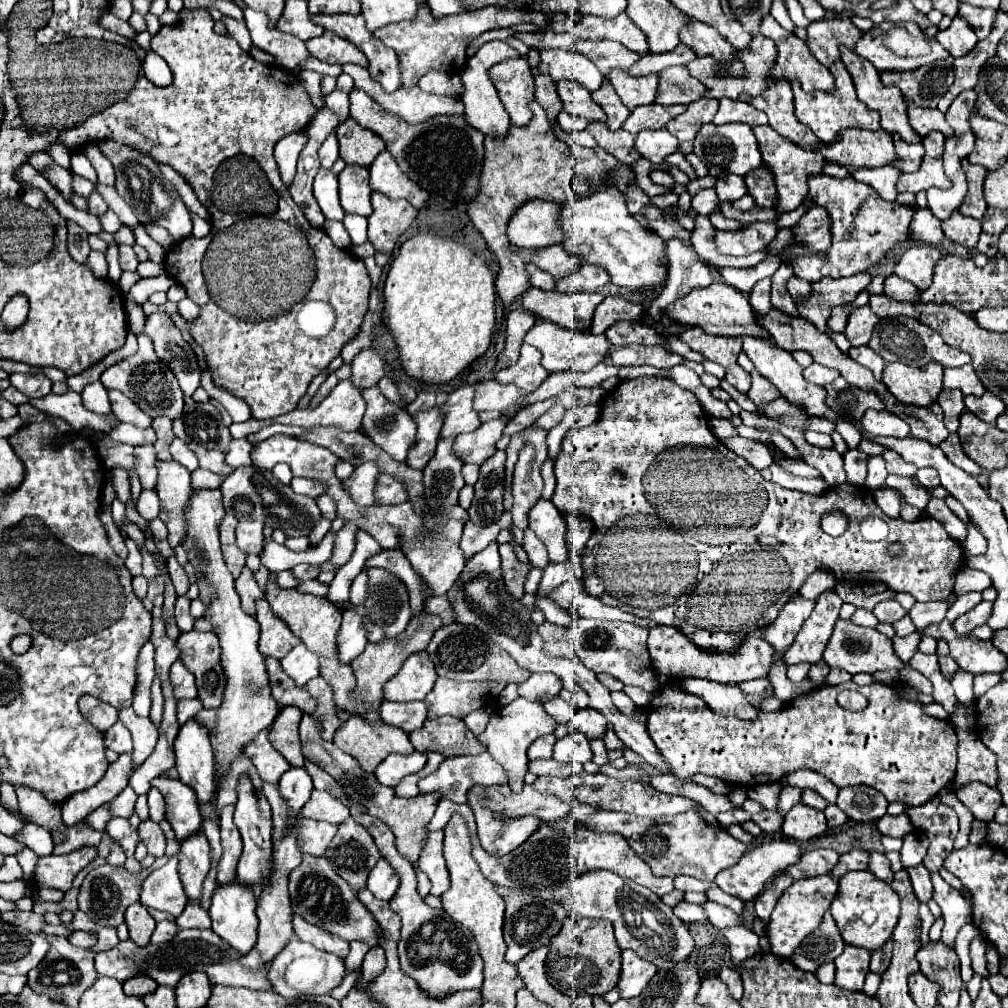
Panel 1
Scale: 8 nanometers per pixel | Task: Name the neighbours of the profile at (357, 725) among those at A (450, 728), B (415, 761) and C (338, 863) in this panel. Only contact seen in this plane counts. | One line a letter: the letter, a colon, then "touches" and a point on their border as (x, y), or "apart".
A: touches (410, 742)
B: touches (390, 754)
C: apart

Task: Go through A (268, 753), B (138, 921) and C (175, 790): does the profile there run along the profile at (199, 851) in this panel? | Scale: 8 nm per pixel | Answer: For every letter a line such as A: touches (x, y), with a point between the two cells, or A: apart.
A: apart
B: apart
C: touches (191, 835)

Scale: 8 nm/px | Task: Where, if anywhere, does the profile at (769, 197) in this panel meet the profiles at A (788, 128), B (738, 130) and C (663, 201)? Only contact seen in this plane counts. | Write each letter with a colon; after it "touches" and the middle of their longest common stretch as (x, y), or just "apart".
A: apart
B: touches (753, 169)
C: apart

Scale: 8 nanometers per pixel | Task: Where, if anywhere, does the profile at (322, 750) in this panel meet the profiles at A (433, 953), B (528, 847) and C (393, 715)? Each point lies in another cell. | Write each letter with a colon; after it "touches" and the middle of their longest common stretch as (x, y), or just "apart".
A: touches (362, 807)
B: touches (432, 816)
C: apart

